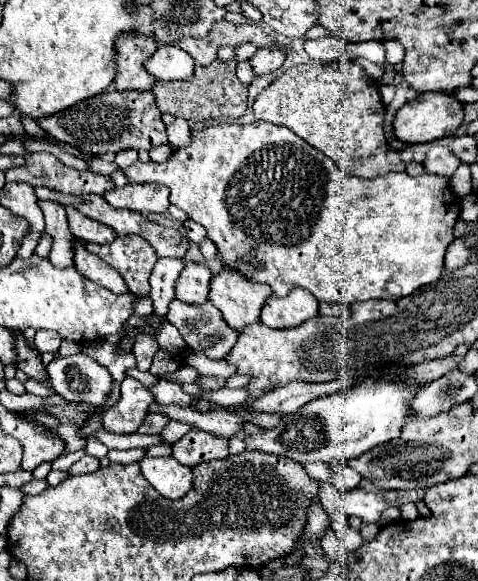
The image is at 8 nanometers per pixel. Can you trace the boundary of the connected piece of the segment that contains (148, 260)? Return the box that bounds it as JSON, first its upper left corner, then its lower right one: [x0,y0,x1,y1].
[85,235,159,295]

